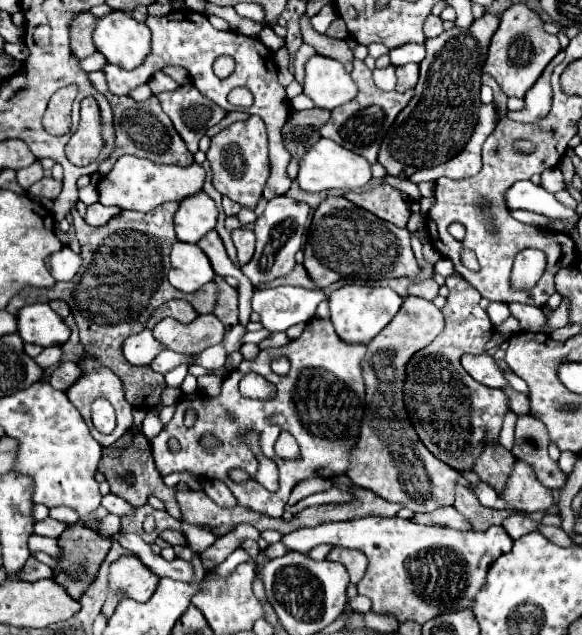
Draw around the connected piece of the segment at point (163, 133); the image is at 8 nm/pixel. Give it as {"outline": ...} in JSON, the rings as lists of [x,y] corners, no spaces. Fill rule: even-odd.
{"outline":[[[101,71],[95,73],[87,73],[91,85],[107,97],[111,109],[113,109],[113,127],[115,127],[115,151],[111,153],[111,157],[107,157],[105,161],[99,163],[99,173],[107,175],[109,169],[113,167],[113,163],[121,157],[121,155],[135,155],[135,157],[143,157],[149,159],[153,163],[163,163],[163,165],[179,165],[179,167],[187,167],[193,163],[193,153],[185,147],[183,139],[179,137],[179,133],[175,131],[171,119],[163,113],[159,101],[155,95],[151,95],[147,101],[133,101],[131,97],[115,97],[105,83],[105,77]]]}

